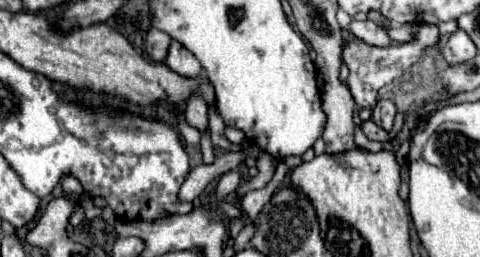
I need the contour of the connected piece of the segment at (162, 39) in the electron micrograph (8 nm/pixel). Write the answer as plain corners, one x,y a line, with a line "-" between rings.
152,26
148,30
148,36
146,36
146,54
150,56
150,60
152,62
164,62
170,42
172,42
172,38
166,32

